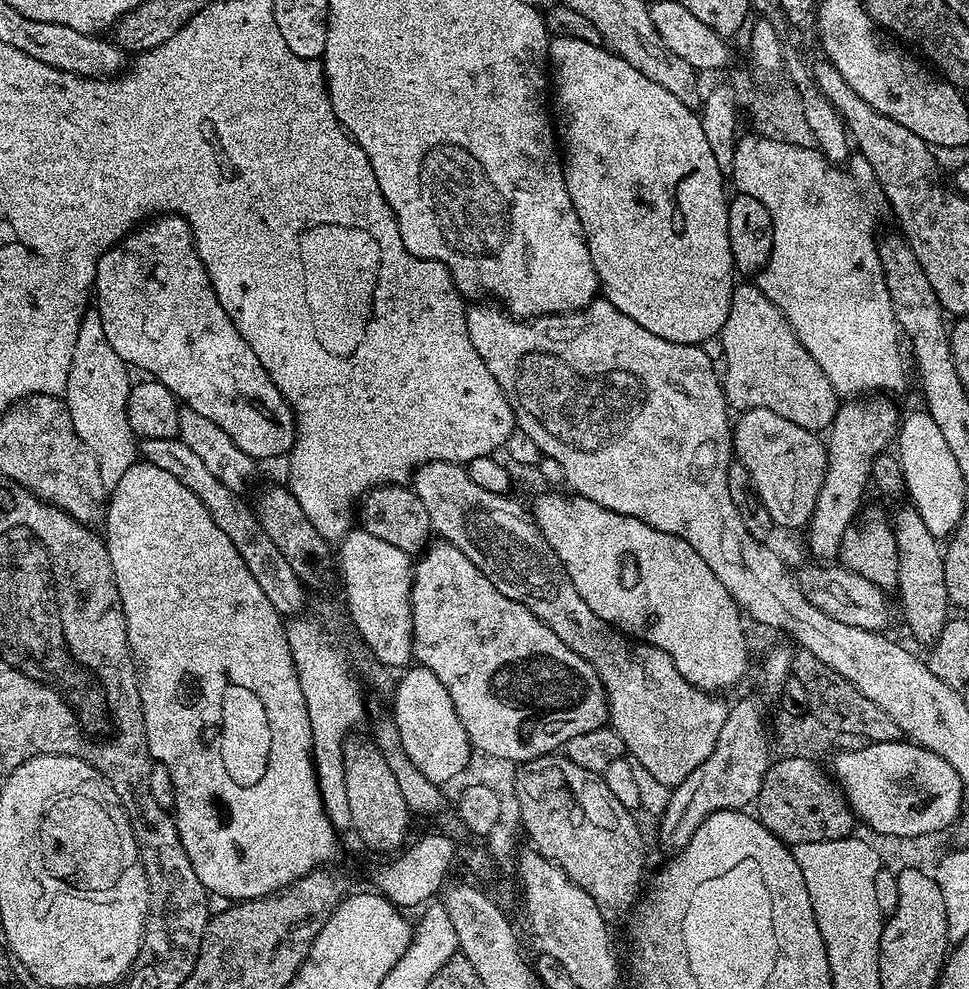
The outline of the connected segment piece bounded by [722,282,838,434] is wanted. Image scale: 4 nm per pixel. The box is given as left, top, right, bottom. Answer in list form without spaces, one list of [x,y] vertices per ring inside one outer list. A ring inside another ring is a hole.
[[[742,283],[733,289],[732,309],[724,323],[724,332],[729,335],[724,368],[722,364],[725,398],[733,409],[774,410],[774,414],[782,414],[782,418],[802,426],[807,432],[823,433],[836,416],[838,393],[832,389],[826,374],[822,374],[818,362],[810,358],[802,342],[793,334],[789,317],[780,313],[780,307],[765,296],[759,285]],[[740,324],[748,324],[750,331],[757,332],[756,345],[752,345],[746,333],[736,332]],[[772,335],[776,335],[776,356],[780,364],[772,364]]]

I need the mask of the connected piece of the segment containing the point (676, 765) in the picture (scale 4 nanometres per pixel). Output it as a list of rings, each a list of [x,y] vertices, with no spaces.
[[[441,460],[421,464],[411,477],[410,487],[418,494],[418,498],[422,498],[422,506],[426,506],[426,514],[430,514],[432,531],[439,539],[458,546],[458,550],[462,550],[462,554],[466,554],[466,558],[470,558],[470,562],[474,562],[474,566],[478,566],[478,570],[482,570],[482,574],[486,574],[486,578],[490,578],[490,582],[494,582],[494,586],[498,586],[506,598],[514,598],[514,602],[526,606],[526,610],[550,626],[550,630],[554,630],[554,634],[558,634],[558,638],[562,638],[562,642],[566,642],[574,654],[586,658],[586,662],[594,666],[604,692],[608,695],[610,726],[618,738],[622,738],[625,753],[635,763],[650,770],[658,782],[675,786],[698,766],[702,766],[706,758],[710,758],[710,750],[714,750],[718,734],[722,734],[729,705],[723,704],[719,695],[695,688],[677,670],[667,652],[658,650],[653,644],[637,642],[598,618],[598,614],[586,606],[582,594],[574,590],[574,582],[570,582],[558,554],[554,554],[535,523],[516,509],[514,501],[507,500],[509,497],[499,492],[482,490],[482,486],[470,478],[465,465]]]

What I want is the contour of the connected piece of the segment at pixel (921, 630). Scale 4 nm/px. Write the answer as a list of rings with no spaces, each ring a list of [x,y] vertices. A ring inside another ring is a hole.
[[[905,502],[896,513],[891,513],[890,523],[892,531],[896,533],[898,546],[898,593],[900,604],[904,607],[904,620],[914,639],[931,646],[936,643],[950,619],[942,544],[937,536],[926,530],[922,514],[911,503]]]

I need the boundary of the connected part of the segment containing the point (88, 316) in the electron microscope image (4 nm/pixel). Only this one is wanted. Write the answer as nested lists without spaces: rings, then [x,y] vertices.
[[[85,311],[78,330],[78,342],[74,342],[74,358],[70,362],[66,403],[78,438],[86,442],[86,450],[90,450],[90,454],[94,454],[94,462],[98,462],[98,478],[102,478],[102,486],[106,490],[116,488],[118,482],[122,482],[122,478],[126,475],[126,470],[130,470],[130,466],[138,460],[138,440],[132,435],[126,414],[130,387],[128,372],[130,373],[129,365],[125,364],[122,358],[118,358],[118,354],[114,354],[114,346],[106,342],[106,330],[102,330],[99,312]]]

